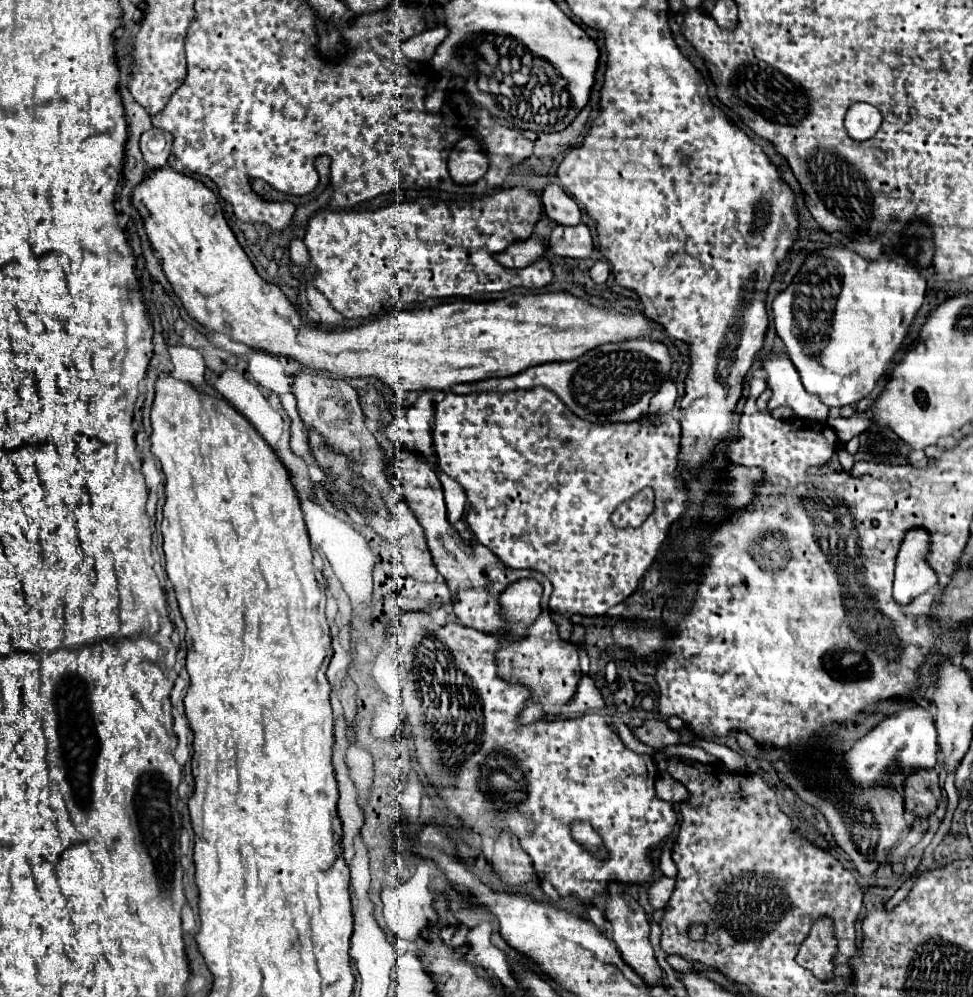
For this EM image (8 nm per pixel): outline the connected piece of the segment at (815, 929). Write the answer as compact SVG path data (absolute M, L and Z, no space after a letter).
M821 917L811 927L807 941L801 943L801 949L797 953L797 963L807 971L811 971L817 979L829 981L835 971L833 965L835 955L837 955L837 939L833 929L833 919Z

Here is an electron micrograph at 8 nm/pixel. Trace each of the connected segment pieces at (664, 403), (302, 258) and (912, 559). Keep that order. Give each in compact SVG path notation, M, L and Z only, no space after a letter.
M665 379L665 381L663 381L663 387L661 387L661 389L655 393L655 397L651 399L649 411L651 411L651 413L667 413L667 411L673 409L675 399L677 399L675 383L673 383L671 379Z
M293 239L293 241L291 241L289 255L291 255L291 261L293 261L293 263L297 263L297 265L301 265L301 267L307 267L307 263L309 263L309 253L307 253L307 249L305 249L305 245L303 245L301 239Z
M915 529L909 531L901 543L901 551L895 567L893 599L899 605L907 605L917 595L933 589L937 585L935 571L925 563L925 553L929 549L929 533Z

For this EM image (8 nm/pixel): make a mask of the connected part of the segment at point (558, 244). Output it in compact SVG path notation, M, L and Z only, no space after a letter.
M583 223L575 227L557 225L551 233L549 247L557 257L573 257L573 259L587 259L593 253L593 237L589 227Z

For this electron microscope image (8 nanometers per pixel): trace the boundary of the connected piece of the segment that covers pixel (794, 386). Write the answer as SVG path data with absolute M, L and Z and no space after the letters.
M773 349L763 359L763 369L767 371L767 387L771 389L771 397L767 401L767 409L773 411L781 405L791 407L801 419L813 419L813 421L825 421L829 409L811 393L805 391L801 377L791 363L789 355L785 351Z

